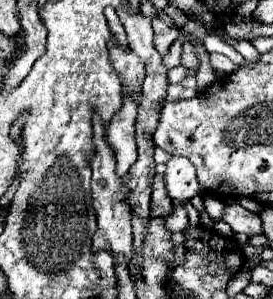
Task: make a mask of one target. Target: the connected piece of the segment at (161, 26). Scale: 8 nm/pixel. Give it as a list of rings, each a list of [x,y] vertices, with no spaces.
[[[160,18],[152,20],[152,30],[154,30],[154,48],[160,52],[160,56],[166,56],[170,44],[178,38],[178,30],[166,26]]]

